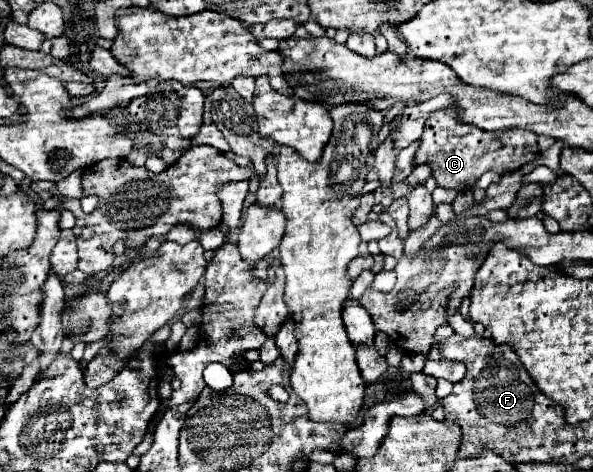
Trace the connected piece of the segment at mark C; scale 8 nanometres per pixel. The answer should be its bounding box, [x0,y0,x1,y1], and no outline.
[414,108,538,190]

